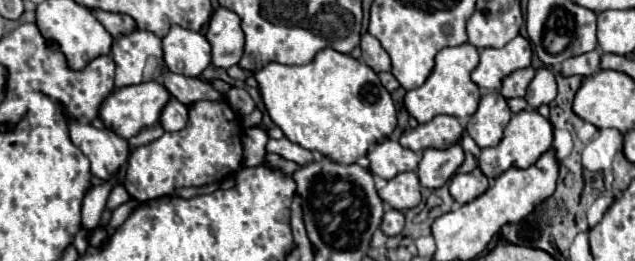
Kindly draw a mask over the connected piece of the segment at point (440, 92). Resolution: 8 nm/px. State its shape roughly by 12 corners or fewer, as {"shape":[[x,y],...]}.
{"shape":[[446,47],[404,107],[418,121],[470,119],[480,89],[470,79],[478,49]]}

